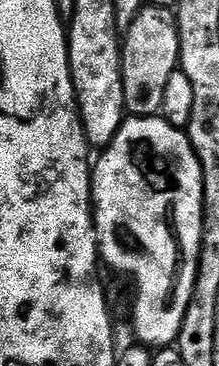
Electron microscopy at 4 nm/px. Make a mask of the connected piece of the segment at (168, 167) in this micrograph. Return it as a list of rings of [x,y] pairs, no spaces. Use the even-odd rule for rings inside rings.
[[[129,115],[124,118],[124,121],[118,126],[116,133],[111,138],[110,143],[105,148],[102,148],[96,155],[97,162],[94,160],[91,165],[91,216],[93,219],[93,228],[95,230],[95,248],[99,254],[100,260],[105,261],[117,273],[126,273],[133,280],[133,285],[137,288],[137,298],[133,301],[133,325],[137,328],[137,337],[141,343],[149,343],[153,337],[152,329],[156,327],[157,320],[167,313],[171,303],[163,303],[163,301],[171,301],[174,280],[178,271],[179,254],[177,245],[177,234],[174,232],[174,209],[179,205],[177,200],[177,181],[176,177],[180,175],[181,169],[198,168],[197,157],[192,151],[186,136],[180,128],[173,126],[171,123],[160,117],[144,117]]]

